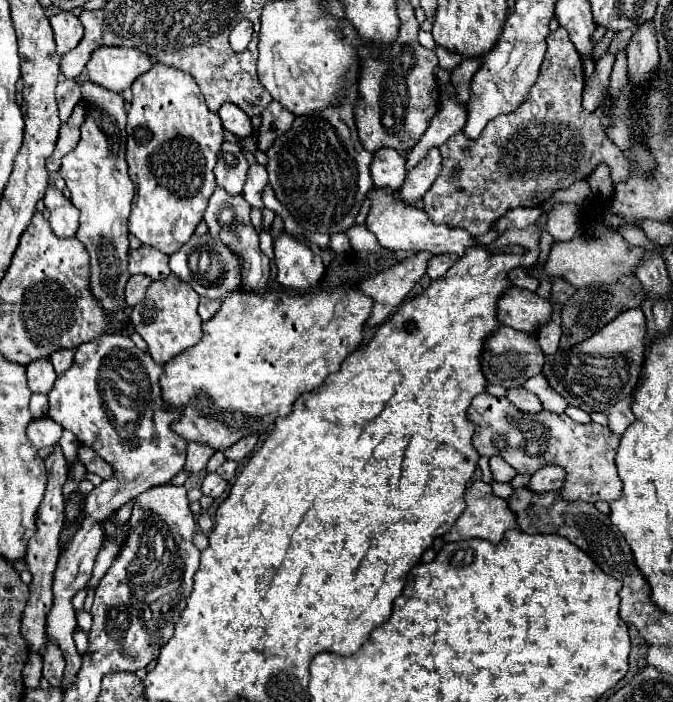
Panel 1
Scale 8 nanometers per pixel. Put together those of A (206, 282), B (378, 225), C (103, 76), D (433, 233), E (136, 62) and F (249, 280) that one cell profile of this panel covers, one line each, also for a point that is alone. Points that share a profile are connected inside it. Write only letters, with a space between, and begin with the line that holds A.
A
B D
C E
F

